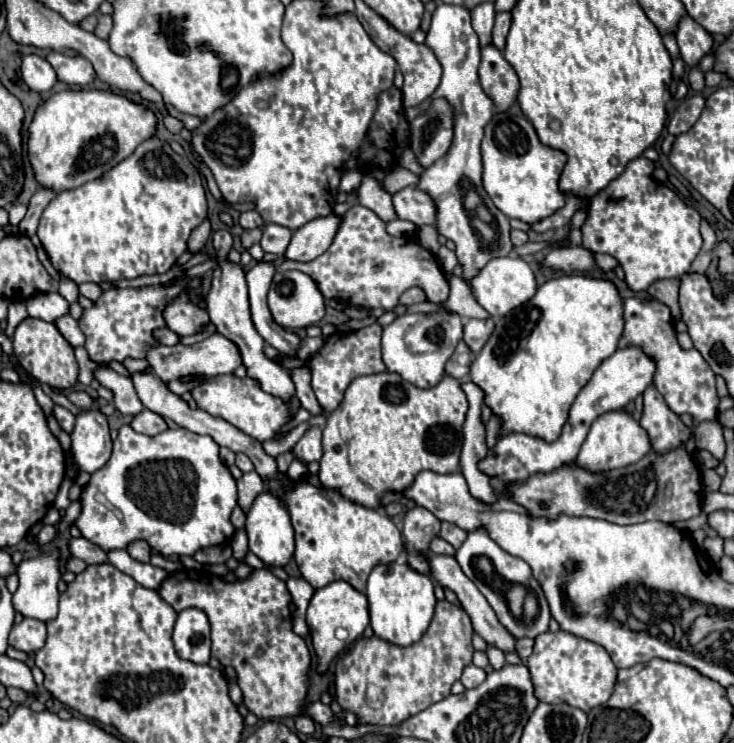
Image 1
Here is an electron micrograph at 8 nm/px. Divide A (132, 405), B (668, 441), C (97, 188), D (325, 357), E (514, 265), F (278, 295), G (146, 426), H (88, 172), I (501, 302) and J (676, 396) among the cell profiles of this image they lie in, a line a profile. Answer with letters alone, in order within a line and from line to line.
A
B
C
D
E I
F
G
H
J

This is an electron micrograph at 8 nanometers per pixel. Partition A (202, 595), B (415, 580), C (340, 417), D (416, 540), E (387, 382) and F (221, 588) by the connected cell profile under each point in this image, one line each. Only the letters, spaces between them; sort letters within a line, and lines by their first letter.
A F
B
C E
D

